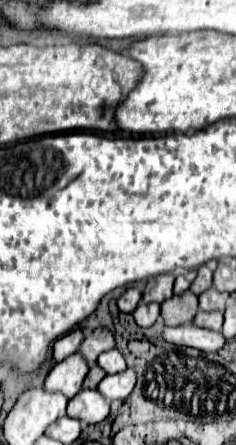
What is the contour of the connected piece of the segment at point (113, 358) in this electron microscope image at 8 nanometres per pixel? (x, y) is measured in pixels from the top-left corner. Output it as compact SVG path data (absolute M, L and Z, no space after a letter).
M110 349L98 357L98 365L106 373L120 373L126 369L126 361L122 359L122 353L118 349Z

